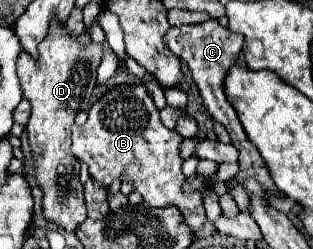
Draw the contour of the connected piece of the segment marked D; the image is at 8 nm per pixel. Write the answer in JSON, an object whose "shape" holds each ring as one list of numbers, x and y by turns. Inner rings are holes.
{"shape":[[52,19,48,27,48,35,38,45,38,59,30,57,24,49,18,55,18,77,24,91,24,97,32,103,32,117,26,125,30,147,36,161,36,181,42,187,44,199,44,215,54,221,56,225,64,227,66,231,74,231,76,225,80,225,86,219,86,203,84,203,84,189,80,183,80,163,70,151,70,127,74,123,74,117,78,113,78,105,88,105,92,91,96,87,96,69,102,59,102,45,100,43,78,43,76,35,72,35,64,23]]}

